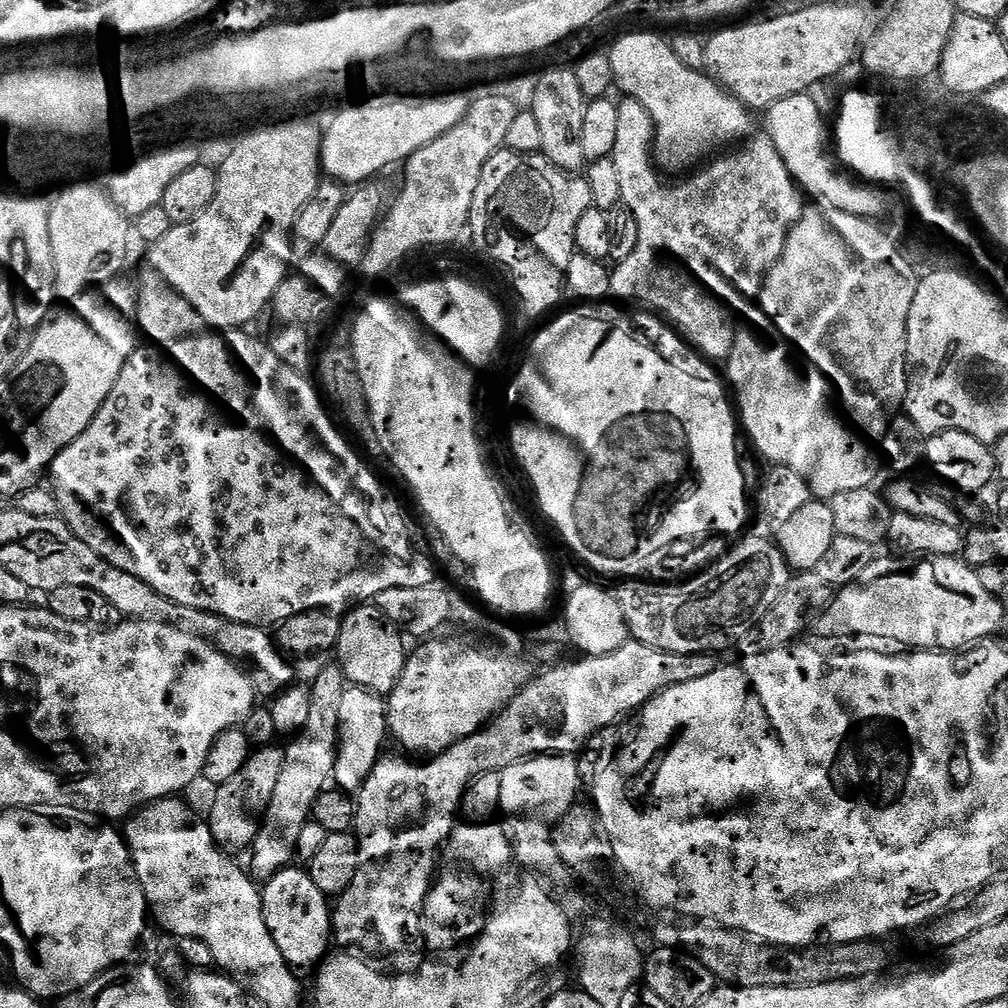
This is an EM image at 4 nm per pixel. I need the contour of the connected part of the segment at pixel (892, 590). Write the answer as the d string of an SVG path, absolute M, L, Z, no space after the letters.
M881 555L877 560L873 562L867 570L862 574L862 578L860 581L858 581L855 584L848 584L845 588L839 589L833 595L832 597L832 602L828 606L827 612L824 613L823 616L820 617L819 620L815 621L814 628L817 628L818 631L821 632L822 635L824 636L873 636L874 639L876 640L897 640L898 643L904 644L900 646L907 646L909 649L912 650L939 650L942 652L947 652L949 654L956 654L959 653L961 650L967 649L969 646L976 646L979 645L981 642L987 641L989 638L995 637L992 636L995 634L996 631L1000 632L1001 631L1001 624L1006 617L1006 608L1005 605L1001 604L999 600L996 599L995 596L992 596L988 593L986 590L986 586L982 586L982 582L980 581L980 573L977 571L977 569L973 568L971 564L965 564L963 559L957 558L955 556L925 556L921 555L919 558L912 558L916 560L899 560L898 557L896 556L884 556Z

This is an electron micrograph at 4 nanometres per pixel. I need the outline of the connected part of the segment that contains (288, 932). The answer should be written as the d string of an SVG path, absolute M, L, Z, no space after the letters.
M289 866L273 872L267 877L268 885L263 885L260 897L266 926L270 926L282 958L294 970L315 969L329 955L334 944L332 930L332 909L330 897L314 884L311 871L304 872L297 866Z

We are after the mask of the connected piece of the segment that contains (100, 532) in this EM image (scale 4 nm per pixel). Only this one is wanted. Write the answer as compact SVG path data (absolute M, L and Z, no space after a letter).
M209 330L203 334L183 336L181 340L172 340L163 346L148 347L152 348L137 346L133 352L127 353L122 366L122 374L118 378L118 382L114 382L114 390L110 390L106 402L102 402L98 414L94 414L90 426L86 426L86 430L82 430L82 434L78 434L78 438L74 438L74 442L70 442L70 446L66 446L56 455L50 469L50 477L52 476L50 487L56 493L56 507L59 515L70 526L72 533L78 538L82 538L82 542L86 542L86 546L90 546L90 550L94 550L94 554L106 558L106 562L118 566L118 570L126 570L126 574L134 574L134 578L142 578L142 582L149 584L158 595L165 596L175 604L181 604L187 608L197 608L203 612L213 612L222 618L232 620L234 623L261 626L271 626L270 624L279 626L285 620L294 618L294 614L302 614L306 610L314 610L315 608L326 608L330 612L339 613L341 610L348 610L353 606L375 601L376 596L382 594L382 590L394 590L398 586L426 586L433 583L432 568L426 561L420 560L419 554L416 553L416 548L412 545L412 532L408 529L408 520L404 517L399 502L388 500L388 492L380 485L379 478L364 465L363 458L348 445L347 438L336 429L335 422L328 417L328 412L324 409L325 401L322 399L317 385L315 383L312 385L305 373L295 372L286 362L282 362L282 358L278 358L278 354L274 354L271 343L264 341L263 344L258 337L251 336L248 330Z

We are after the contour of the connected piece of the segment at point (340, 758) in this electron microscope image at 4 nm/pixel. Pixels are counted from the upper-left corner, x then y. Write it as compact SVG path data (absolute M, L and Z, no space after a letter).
M349 686L342 694L339 718L340 748L336 751L334 784L337 789L352 794L364 787L370 770L374 770L385 751L384 743L390 740L390 704L379 692Z

